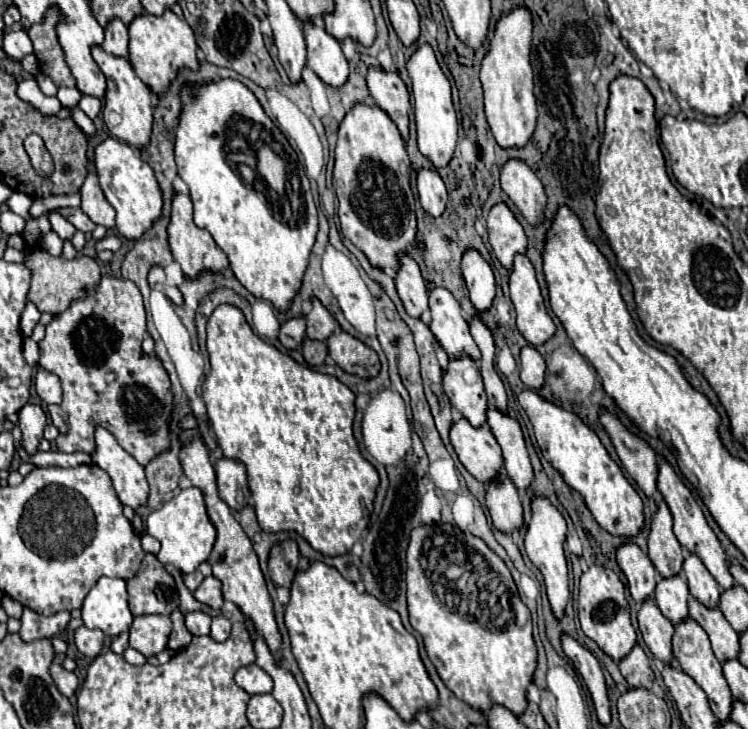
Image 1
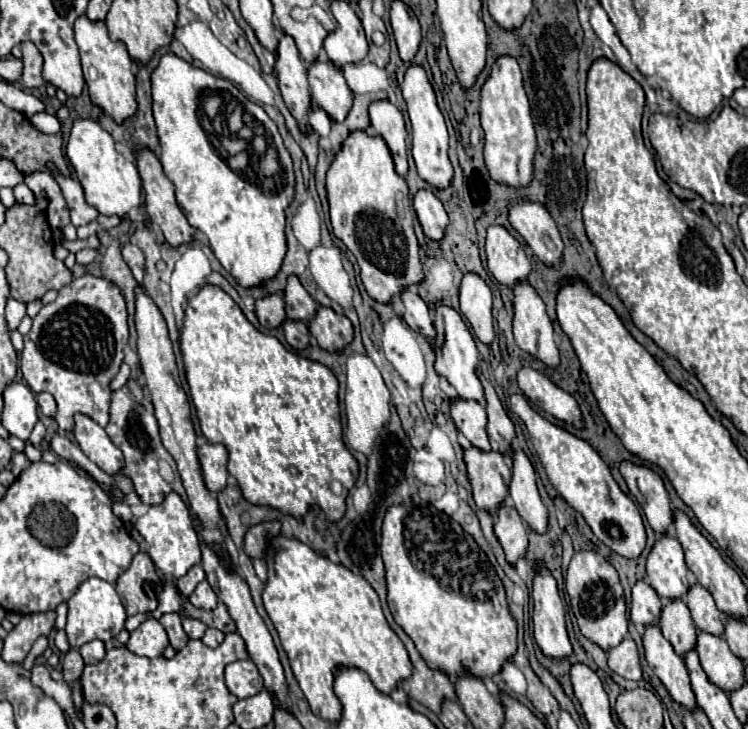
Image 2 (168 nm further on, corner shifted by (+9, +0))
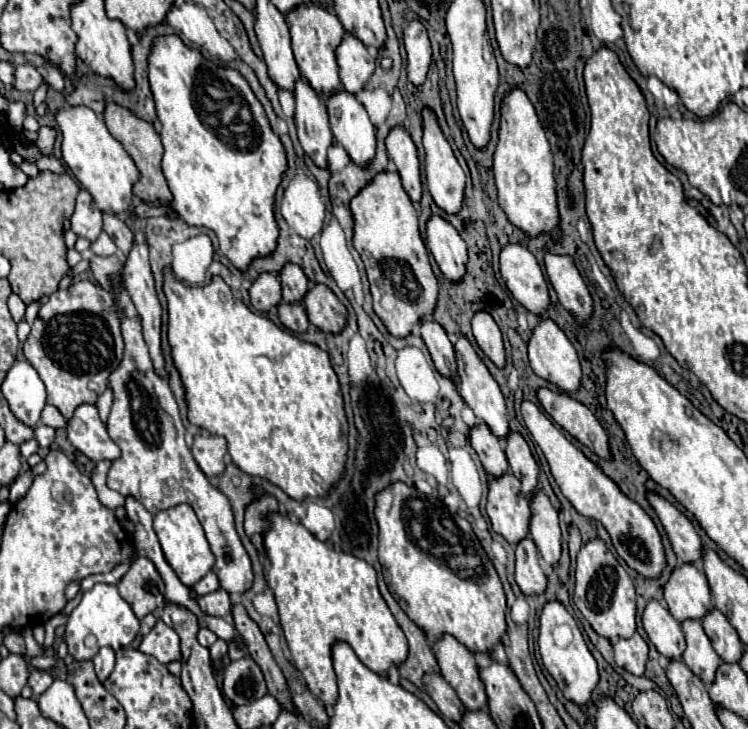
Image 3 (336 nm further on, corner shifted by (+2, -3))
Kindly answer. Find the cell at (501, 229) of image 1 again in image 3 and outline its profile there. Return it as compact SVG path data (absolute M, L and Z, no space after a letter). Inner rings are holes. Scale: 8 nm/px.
M519 243L505 245L499 255L499 271L507 289L525 309L537 315L547 309L547 283L537 259L527 247Z

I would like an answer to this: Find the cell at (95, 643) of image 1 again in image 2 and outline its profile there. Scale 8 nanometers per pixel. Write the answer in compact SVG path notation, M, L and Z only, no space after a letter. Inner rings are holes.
M92 640L80 648L80 654L82 654L86 664L98 664L104 658L106 650L104 650L104 644L100 640Z

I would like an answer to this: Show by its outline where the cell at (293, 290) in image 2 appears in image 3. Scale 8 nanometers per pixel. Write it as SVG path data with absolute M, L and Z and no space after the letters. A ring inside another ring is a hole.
M287 263L279 273L279 279L283 285L283 301L303 303L303 297L307 295L307 289L309 289L309 279L305 277L303 269L299 265Z

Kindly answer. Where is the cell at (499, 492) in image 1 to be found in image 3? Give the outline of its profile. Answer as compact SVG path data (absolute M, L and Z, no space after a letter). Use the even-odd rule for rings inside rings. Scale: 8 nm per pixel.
M525 537L515 547L515 581L521 587L525 595L537 595L543 593L547 585L545 571L541 567L537 545L531 541L531 537Z

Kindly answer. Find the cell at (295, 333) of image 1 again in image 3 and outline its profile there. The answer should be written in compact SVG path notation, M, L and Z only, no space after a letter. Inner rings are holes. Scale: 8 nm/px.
M271 273L259 275L257 281L251 285L249 295L251 295L251 305L261 313L267 313L271 307L277 307L279 301L283 301L279 279L277 275L271 275Z

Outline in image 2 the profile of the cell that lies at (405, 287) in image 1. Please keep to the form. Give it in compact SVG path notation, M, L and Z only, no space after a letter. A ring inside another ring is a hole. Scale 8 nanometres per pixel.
M406 290L402 294L402 302L404 302L404 308L406 308L404 316L402 316L404 322L412 330L416 330L422 336L426 336L428 342L432 344L434 338L436 338L436 330L434 330L434 324L432 324L432 318L430 318L430 310L428 310L426 302L418 294L414 294L412 290Z

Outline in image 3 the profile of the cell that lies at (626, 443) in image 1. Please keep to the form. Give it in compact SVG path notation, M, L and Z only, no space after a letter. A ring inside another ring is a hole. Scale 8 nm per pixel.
M651 493L647 501L655 509L679 563L695 563L697 559L701 559L703 545L691 521L671 501L657 493Z

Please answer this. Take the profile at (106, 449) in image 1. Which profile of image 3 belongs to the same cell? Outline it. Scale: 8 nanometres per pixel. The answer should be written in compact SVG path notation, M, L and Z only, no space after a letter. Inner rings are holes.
M81 405L75 409L75 415L67 421L69 441L77 451L95 461L115 461L119 459L121 449L107 435L105 423L99 419L95 405Z

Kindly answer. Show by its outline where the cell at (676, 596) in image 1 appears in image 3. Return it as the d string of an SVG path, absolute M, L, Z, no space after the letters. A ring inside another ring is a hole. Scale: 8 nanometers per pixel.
M681 621L681 629L683 629L685 641L687 641L687 649L683 651L683 663L703 683L711 683L721 659L713 651L711 641L701 627L701 621Z

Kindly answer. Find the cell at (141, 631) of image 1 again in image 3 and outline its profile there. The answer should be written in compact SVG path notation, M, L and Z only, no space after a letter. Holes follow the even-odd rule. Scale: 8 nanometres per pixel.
M157 619L157 625L143 637L139 649L147 655L153 655L161 663L181 659L179 635L171 627L167 627L161 619Z

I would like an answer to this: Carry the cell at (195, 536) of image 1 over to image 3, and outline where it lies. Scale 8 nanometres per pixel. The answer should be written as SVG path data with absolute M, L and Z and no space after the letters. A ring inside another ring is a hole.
M177 505L171 509L159 511L153 517L153 529L157 533L157 539L161 543L161 549L165 553L167 563L173 567L173 571L177 573L177 577L181 579L183 585L193 587L203 575L207 575L211 571L215 557L209 549L203 527L199 525L199 519L197 519L195 511L191 509L191 505Z

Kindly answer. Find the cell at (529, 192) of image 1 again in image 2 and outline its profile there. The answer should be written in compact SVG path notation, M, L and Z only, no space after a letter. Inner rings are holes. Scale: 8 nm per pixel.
M534 202L510 206L510 224L516 232L524 236L526 244L548 268L558 266L562 262L564 244L556 228L556 222L544 206Z

